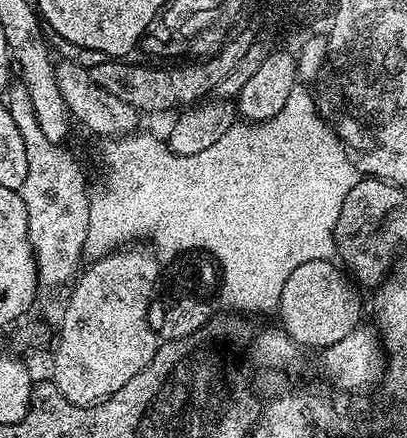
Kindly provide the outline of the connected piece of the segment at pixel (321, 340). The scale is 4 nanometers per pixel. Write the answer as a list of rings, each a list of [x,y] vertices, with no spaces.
[[[315,259],[304,262],[290,274],[282,288],[278,309],[281,329],[299,347],[326,349],[361,325],[362,300],[358,291],[352,278],[335,261]]]

